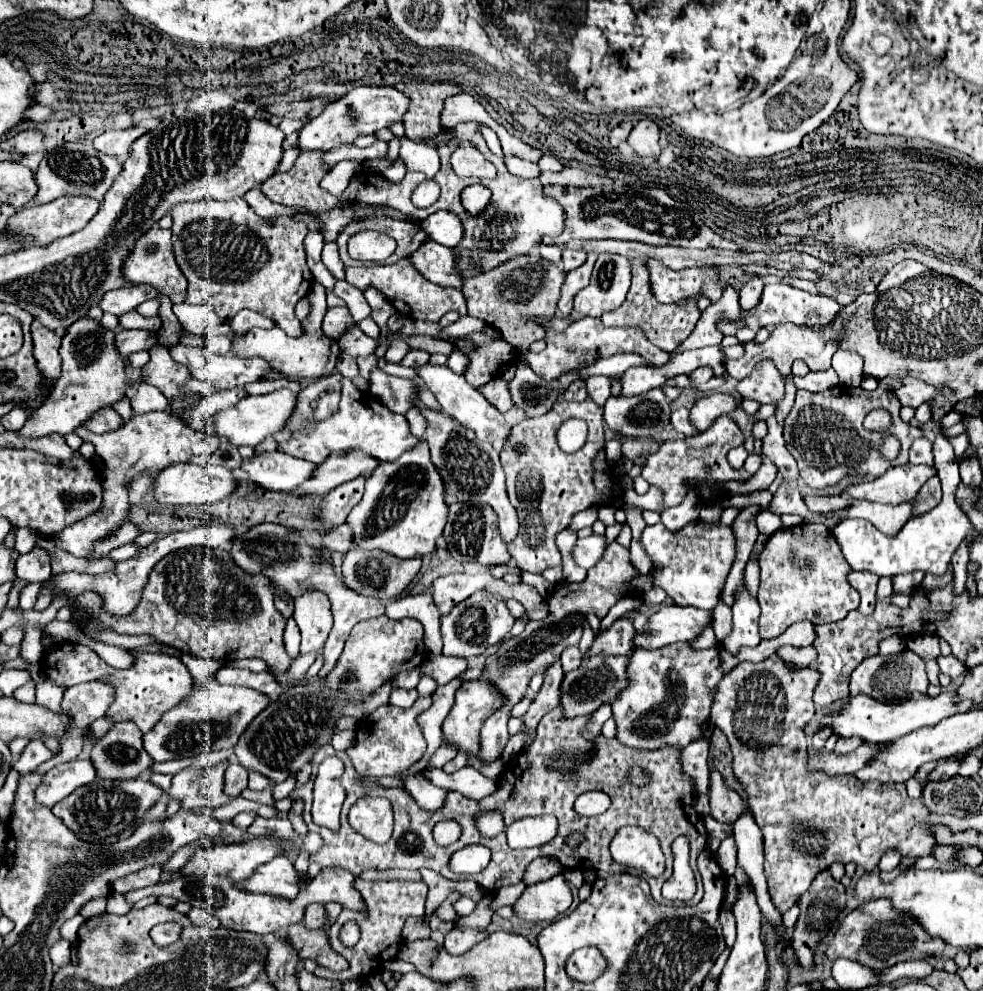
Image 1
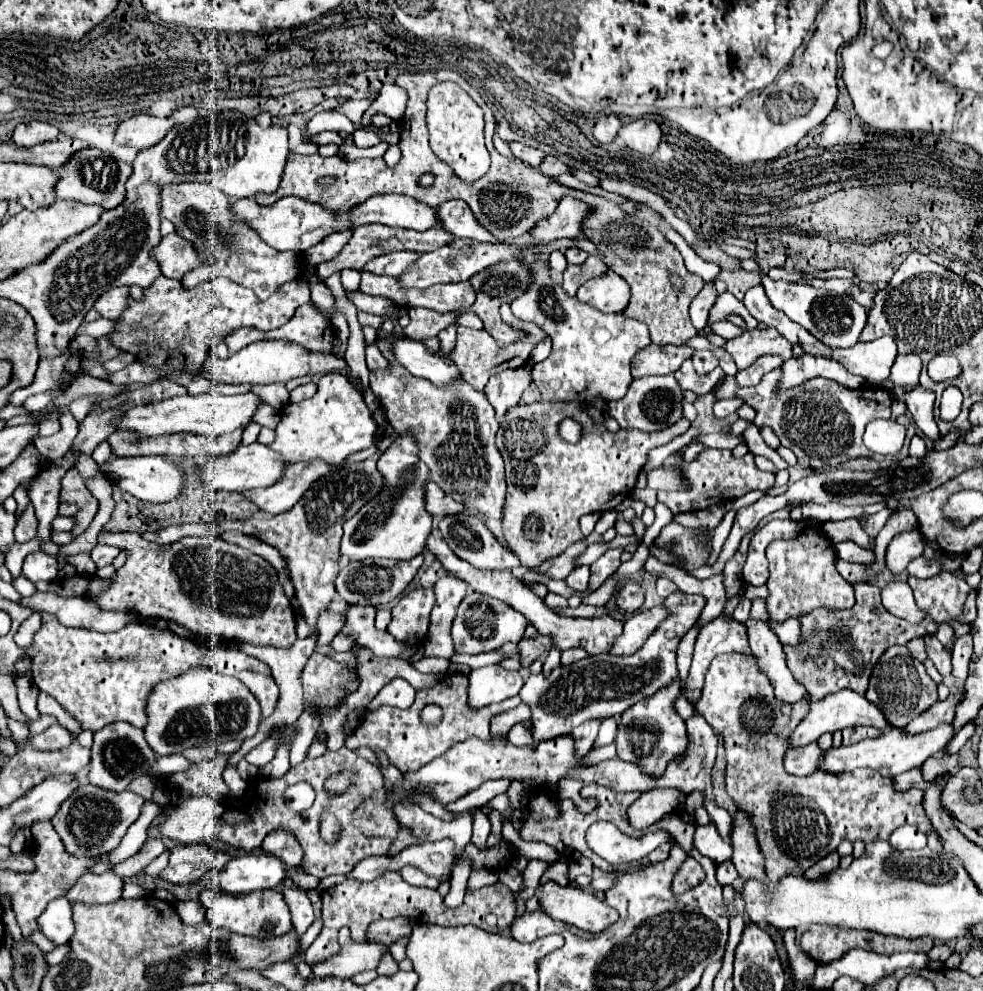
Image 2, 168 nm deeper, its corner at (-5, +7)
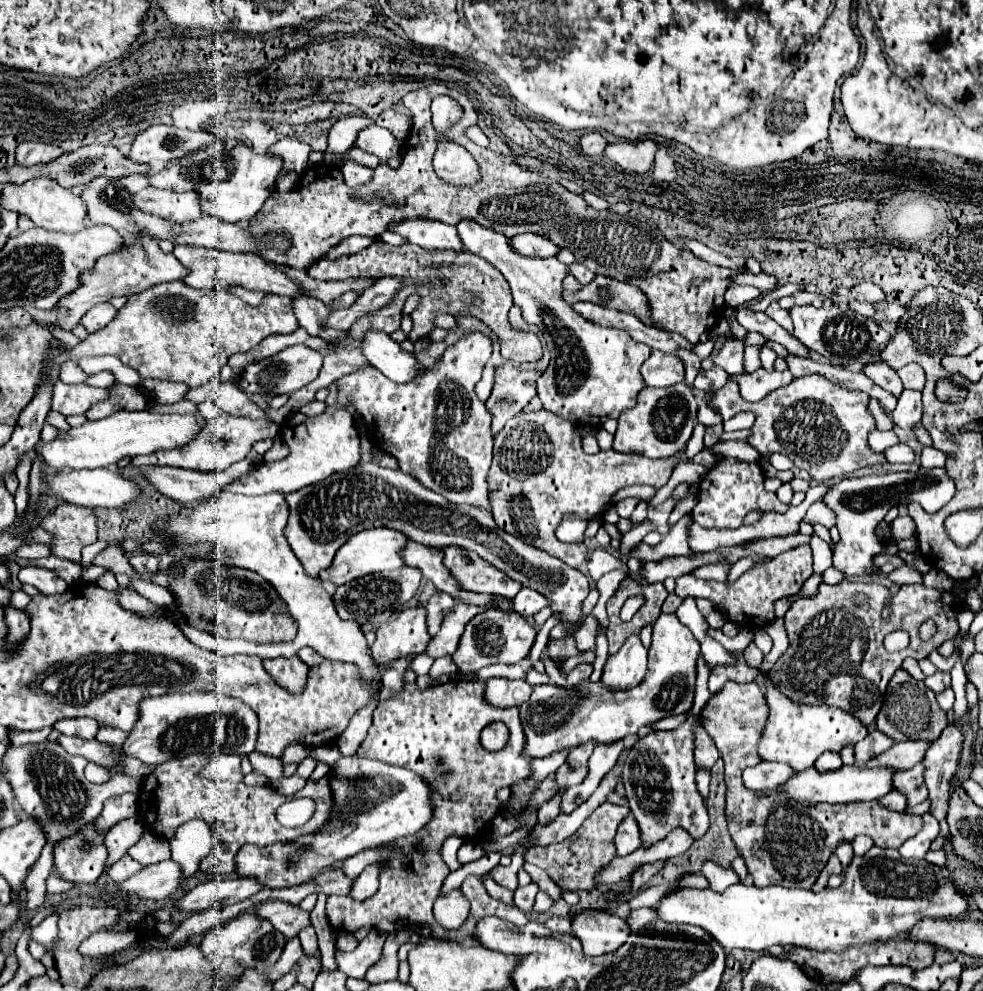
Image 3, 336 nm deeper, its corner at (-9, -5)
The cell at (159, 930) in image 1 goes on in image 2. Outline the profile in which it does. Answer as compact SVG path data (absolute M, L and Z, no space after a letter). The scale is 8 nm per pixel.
M175 901L173 907L185 924L196 925L205 921L206 910L199 901Z

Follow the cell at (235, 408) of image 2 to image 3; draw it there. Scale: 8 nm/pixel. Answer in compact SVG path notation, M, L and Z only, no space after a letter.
M147 410L141 412L115 412L103 420L85 422L79 428L71 428L67 432L59 432L53 442L39 442L35 452L41 456L47 468L53 472L61 470L93 470L93 468L115 468L115 464L125 456L151 454L165 448L179 448L189 444L195 434L205 426L199 414L195 416L179 416L179 414L151 414Z

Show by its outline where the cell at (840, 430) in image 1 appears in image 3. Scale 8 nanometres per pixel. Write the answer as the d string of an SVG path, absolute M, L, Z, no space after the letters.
M811 374L795 378L789 386L769 392L755 404L745 402L737 382L729 380L721 390L707 394L707 402L721 416L733 416L743 410L753 412L755 424L751 428L749 444L761 454L779 452L789 456L797 468L805 468L817 482L885 462L883 454L877 456L867 446L867 434L875 428L875 420L865 408L865 394L861 390L841 388L823 376Z

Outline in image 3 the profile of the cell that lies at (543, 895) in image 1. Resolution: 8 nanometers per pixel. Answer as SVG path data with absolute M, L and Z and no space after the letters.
M579 910L571 916L571 926L587 956L615 952L627 942L627 934L631 934L629 924L623 918L605 910Z

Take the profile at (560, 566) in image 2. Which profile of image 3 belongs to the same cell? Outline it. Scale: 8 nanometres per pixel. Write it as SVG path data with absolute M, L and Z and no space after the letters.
M521 588L519 594L511 600L513 612L517 612L517 614L521 614L525 618L537 614L545 606L547 606L547 598L543 598L539 592L535 592L531 588Z

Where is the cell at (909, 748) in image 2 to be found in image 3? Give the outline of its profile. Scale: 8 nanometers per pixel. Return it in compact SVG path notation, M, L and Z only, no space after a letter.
M843 766L841 770L835 770L835 772L817 772L813 768L807 768L807 770L791 776L787 782L783 782L783 786L779 786L775 790L761 790L757 794L763 796L763 794L783 792L783 794L789 794L793 800L797 800L803 806L815 806L821 802L851 804L851 802L879 800L887 792L893 790L893 784L891 784L893 774L895 774L895 770L891 770L891 768L875 768L873 770L873 768L859 768L859 766Z

